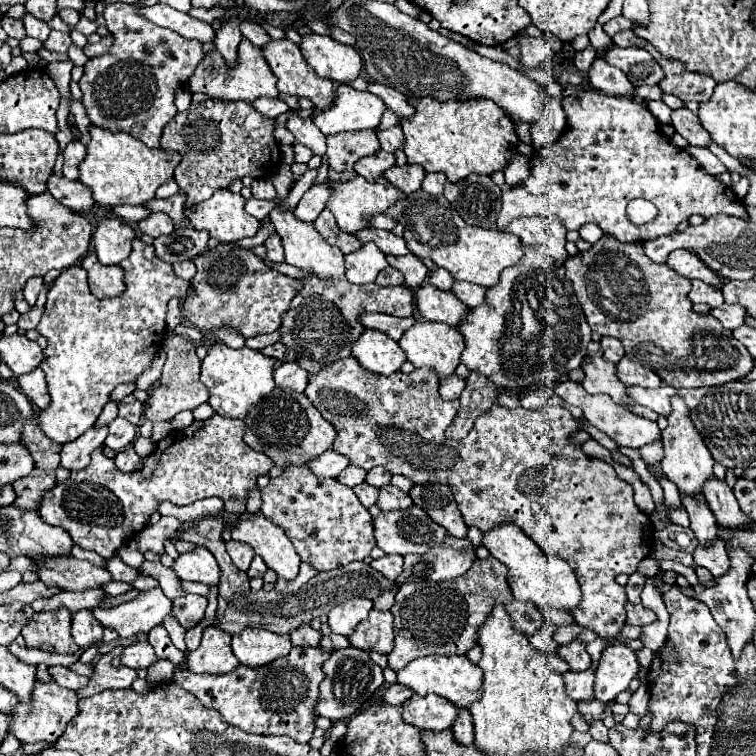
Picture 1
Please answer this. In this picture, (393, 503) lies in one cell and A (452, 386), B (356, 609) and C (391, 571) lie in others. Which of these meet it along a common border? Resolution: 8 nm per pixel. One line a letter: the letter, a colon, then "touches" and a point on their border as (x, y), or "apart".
A: apart
B: apart
C: apart

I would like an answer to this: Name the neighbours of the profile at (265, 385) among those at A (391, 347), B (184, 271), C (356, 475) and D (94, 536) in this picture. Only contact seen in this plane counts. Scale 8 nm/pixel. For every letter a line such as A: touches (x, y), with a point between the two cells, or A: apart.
A: apart
B: apart
C: apart
D: touches (228, 416)

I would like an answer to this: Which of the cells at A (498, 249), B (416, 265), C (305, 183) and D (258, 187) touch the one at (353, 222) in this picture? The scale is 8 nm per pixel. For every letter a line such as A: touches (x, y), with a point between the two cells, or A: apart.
A: touches (393, 206)
B: apart
C: apart
D: apart

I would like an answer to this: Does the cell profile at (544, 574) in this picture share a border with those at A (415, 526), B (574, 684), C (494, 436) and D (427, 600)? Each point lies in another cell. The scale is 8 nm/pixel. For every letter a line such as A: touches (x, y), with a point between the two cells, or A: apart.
A: apart
B: apart
C: touches (545, 554)
D: touches (510, 586)

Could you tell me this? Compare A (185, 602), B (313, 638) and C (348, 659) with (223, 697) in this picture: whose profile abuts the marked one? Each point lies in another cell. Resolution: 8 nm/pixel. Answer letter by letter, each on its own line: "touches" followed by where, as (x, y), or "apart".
A: apart
B: touches (305, 647)
C: touches (320, 683)

